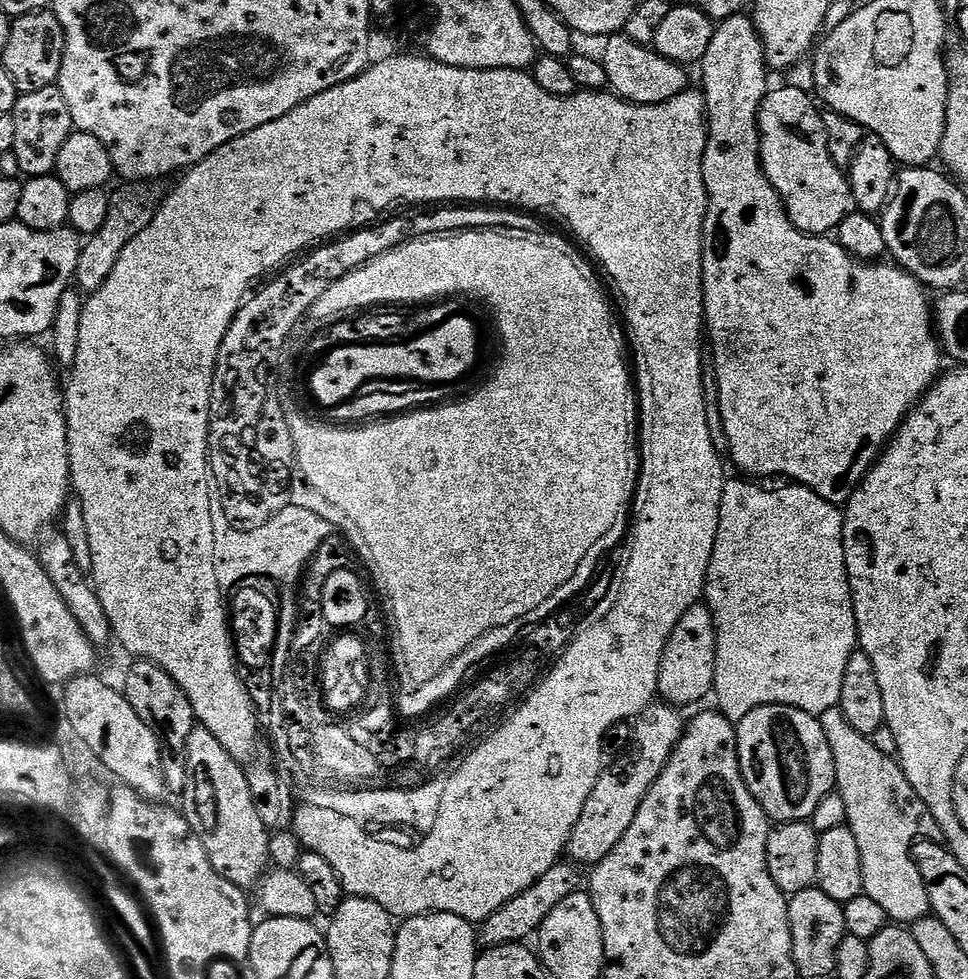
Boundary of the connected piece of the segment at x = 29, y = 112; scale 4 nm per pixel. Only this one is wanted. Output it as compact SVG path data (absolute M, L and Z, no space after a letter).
M60 87L39 88L23 93L16 100L11 116L14 118L14 146L11 152L18 158L21 173L28 178L53 175L58 150L62 150L62 142L66 142L74 131L70 106L66 106L66 98L62 98Z

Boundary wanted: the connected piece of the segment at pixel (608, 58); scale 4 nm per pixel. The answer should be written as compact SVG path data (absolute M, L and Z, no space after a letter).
M623 34L609 36L603 44L602 63L606 70L608 88L620 99L628 100L631 104L661 104L689 91L689 69L683 64L670 62L670 58L662 58L662 54L658 54L655 48L634 42Z

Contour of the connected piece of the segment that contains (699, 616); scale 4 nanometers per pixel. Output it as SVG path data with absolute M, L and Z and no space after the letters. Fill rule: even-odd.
M698 602L678 618L660 659L657 689L673 706L696 704L713 691L716 683L716 627L707 604ZM664 695L664 696L663 696Z

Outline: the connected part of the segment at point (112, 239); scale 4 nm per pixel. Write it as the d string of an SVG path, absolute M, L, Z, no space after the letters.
M128 182L115 193L109 195L110 210L106 210L106 222L102 222L102 230L98 230L93 236L83 241L74 284L81 293L91 294L98 291L102 282L110 276L110 270L114 270L114 262L118 262L118 254L129 244L134 237L142 234L146 226L152 220L152 215L159 208L162 199L161 185L156 182Z

